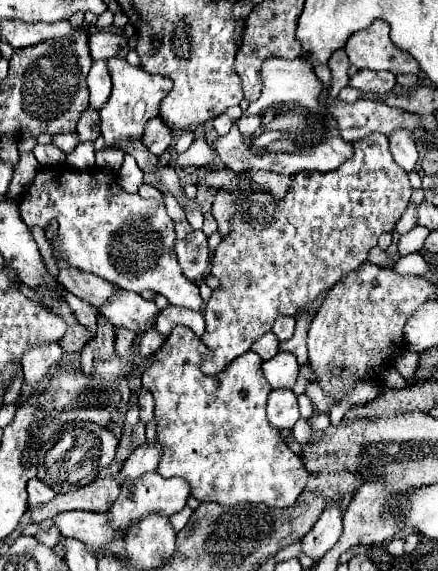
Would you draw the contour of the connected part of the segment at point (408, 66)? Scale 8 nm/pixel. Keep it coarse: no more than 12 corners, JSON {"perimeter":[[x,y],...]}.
{"perimeter":[[373,21],[345,45],[357,69],[419,71],[417,61],[391,43],[389,25]]}

